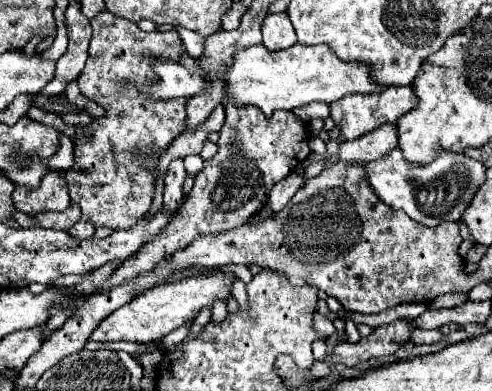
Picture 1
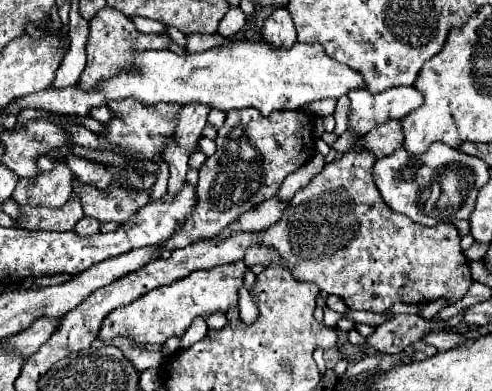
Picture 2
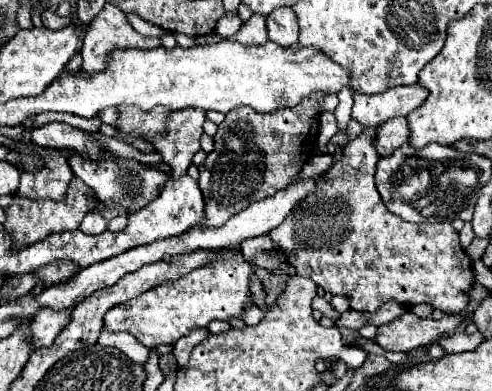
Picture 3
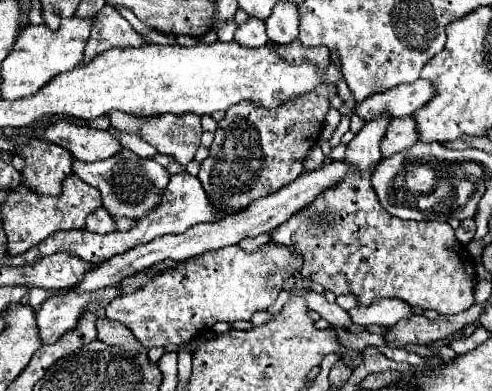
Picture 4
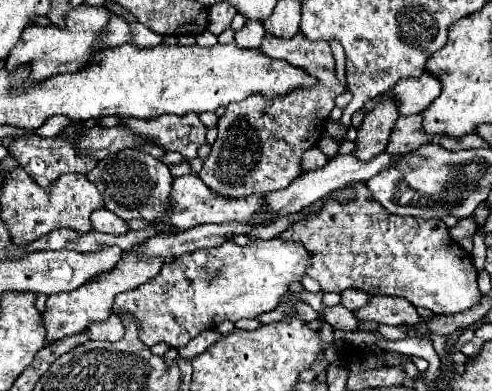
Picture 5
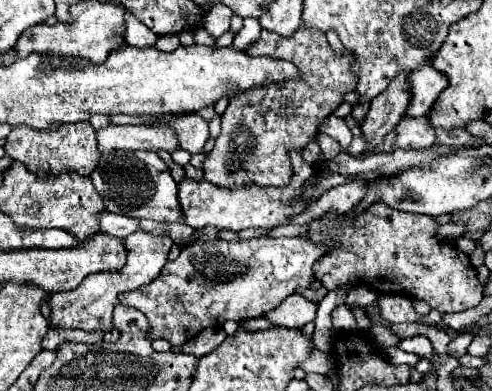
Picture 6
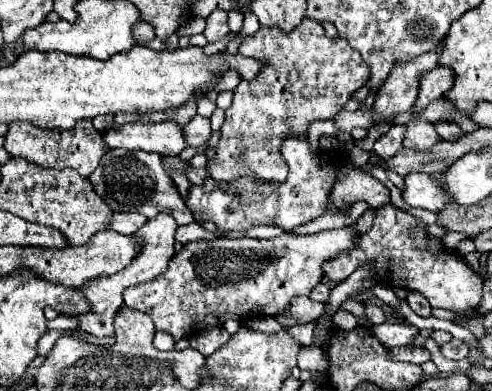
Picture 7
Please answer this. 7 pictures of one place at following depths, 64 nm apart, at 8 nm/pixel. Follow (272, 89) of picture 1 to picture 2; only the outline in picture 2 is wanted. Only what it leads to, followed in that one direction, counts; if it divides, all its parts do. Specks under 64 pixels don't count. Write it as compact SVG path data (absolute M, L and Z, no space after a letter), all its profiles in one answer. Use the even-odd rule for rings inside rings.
M234 42L232 46L220 46L186 56L168 50L136 52L134 70L120 70L114 78L104 80L104 84L96 86L92 92L84 92L78 86L70 86L64 90L46 88L42 92L28 94L12 102L8 110L12 114L18 114L24 108L36 108L64 116L88 116L90 108L102 106L106 100L134 96L142 104L202 102L224 112L250 106L268 116L274 110L300 110L314 100L338 100L340 96L358 88L364 88L364 78L360 76L360 72L330 58L320 44L308 46L296 42L290 50L276 50L264 42Z

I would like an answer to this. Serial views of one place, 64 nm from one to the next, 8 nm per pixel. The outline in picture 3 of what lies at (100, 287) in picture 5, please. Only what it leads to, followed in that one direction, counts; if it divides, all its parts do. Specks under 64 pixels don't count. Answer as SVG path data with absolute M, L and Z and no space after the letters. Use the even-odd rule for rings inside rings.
M50 308L40 310L34 316L34 320L30 322L28 340L32 342L32 350L38 350L42 346L52 344L52 340L56 338L56 334L68 324L70 312L72 312L72 308L70 310L60 310L60 312L54 312Z

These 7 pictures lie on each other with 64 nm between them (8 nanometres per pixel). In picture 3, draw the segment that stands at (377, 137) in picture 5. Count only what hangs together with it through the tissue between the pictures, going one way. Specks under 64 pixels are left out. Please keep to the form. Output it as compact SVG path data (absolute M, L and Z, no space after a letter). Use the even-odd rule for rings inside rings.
M366 128L356 140L352 140L344 148L344 156L332 162L328 172L320 176L316 190L308 194L278 228L272 228L268 236L288 256L296 274L314 280L324 288L324 292L350 298L352 310L374 312L384 302L400 302L408 306L426 302L434 308L458 314L468 304L468 292L474 282L472 260L462 250L458 232L450 222L412 224L388 212L374 186L374 166L380 158L374 148L374 134L376 128Z

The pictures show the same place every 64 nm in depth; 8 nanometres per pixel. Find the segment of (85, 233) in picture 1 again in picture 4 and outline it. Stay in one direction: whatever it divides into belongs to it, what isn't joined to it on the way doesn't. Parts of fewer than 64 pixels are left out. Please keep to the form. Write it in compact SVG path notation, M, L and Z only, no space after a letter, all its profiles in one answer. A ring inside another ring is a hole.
M96 208L92 214L88 214L84 230L88 230L88 232L98 232L98 234L108 234L108 232L116 230L114 218L108 214L106 208Z

